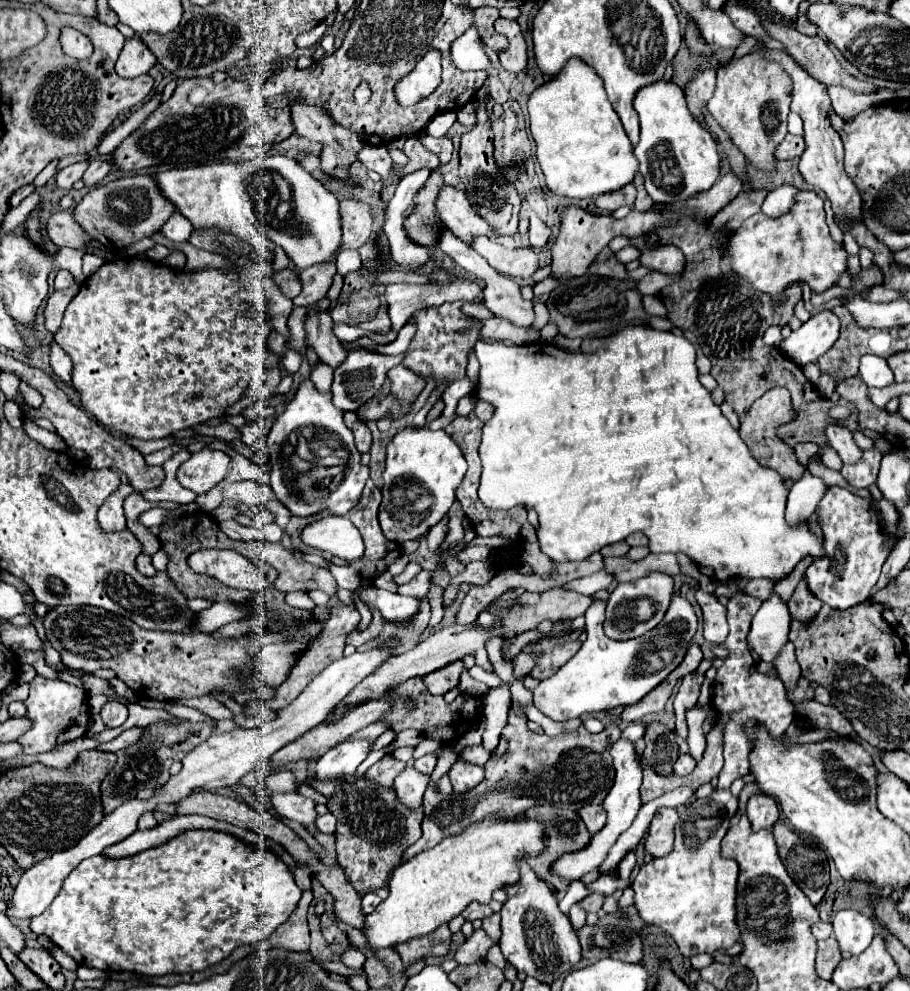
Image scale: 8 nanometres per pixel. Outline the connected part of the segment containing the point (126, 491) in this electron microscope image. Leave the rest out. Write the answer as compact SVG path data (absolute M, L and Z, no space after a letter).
M121 484L117 488L117 492L113 492L103 506L99 508L99 524L103 530L107 532L115 532L115 530L123 530L125 528L125 514L123 514L123 500L135 492L135 488L131 484Z

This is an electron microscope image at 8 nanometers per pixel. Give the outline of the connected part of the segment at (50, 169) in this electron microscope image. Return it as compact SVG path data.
M59 160L49 162L49 164L47 164L47 168L45 168L37 178L35 178L35 182L33 182L33 184L35 184L37 188L41 188L43 184L47 184L47 180L51 180L51 178L57 174L57 170L59 170L57 166L59 166Z

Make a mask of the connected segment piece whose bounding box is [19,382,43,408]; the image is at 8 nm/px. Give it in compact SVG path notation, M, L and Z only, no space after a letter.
M21 382L19 388L21 388L21 394L23 394L27 406L31 406L31 408L39 408L39 406L43 404L43 398L39 396L39 392L37 392L35 388L31 388L31 386L25 384L25 382Z

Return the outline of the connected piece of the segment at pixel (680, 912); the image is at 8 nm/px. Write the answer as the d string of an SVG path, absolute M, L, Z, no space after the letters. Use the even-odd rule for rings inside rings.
M715 790L713 798L697 800L681 816L675 830L675 850L665 858L653 858L643 864L635 882L635 906L639 916L667 934L671 934L683 956L691 958L695 954L713 954L719 948L731 948L739 938L739 928L735 922L735 896L737 896L737 874L739 866L735 860L725 860L721 856L721 840L729 828L731 816L737 812L739 798L729 790Z

